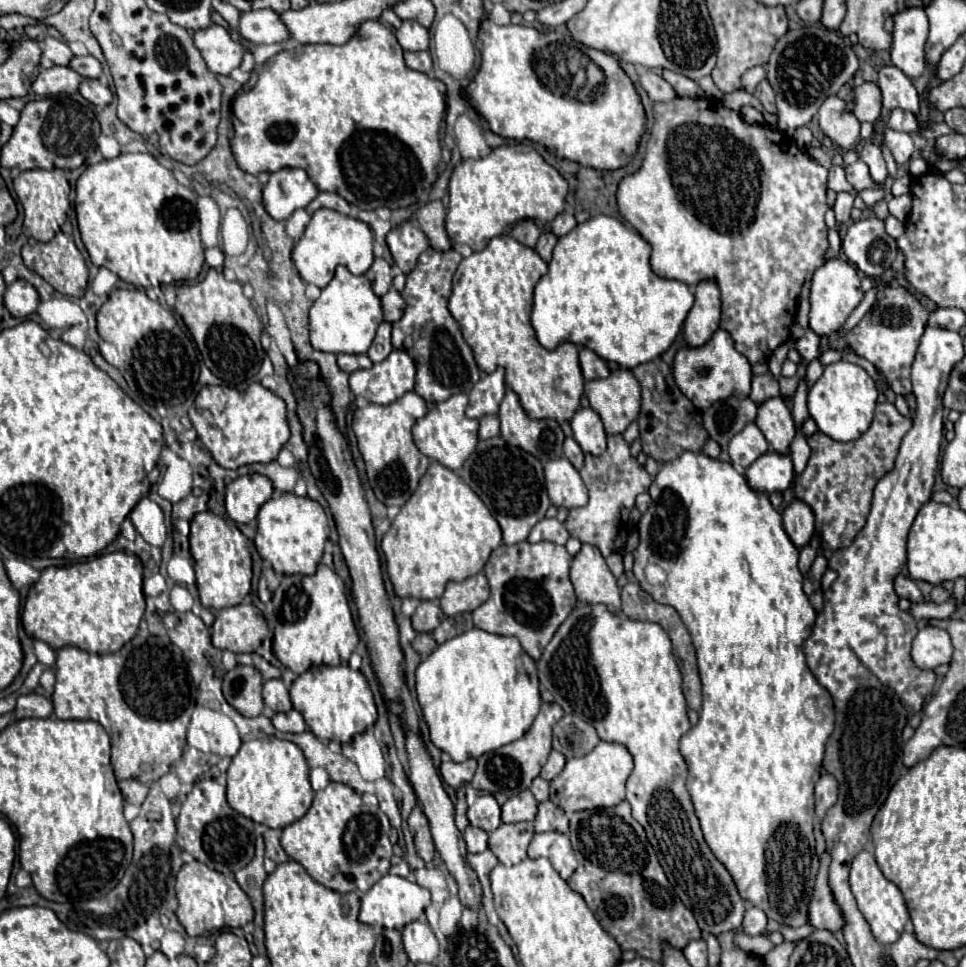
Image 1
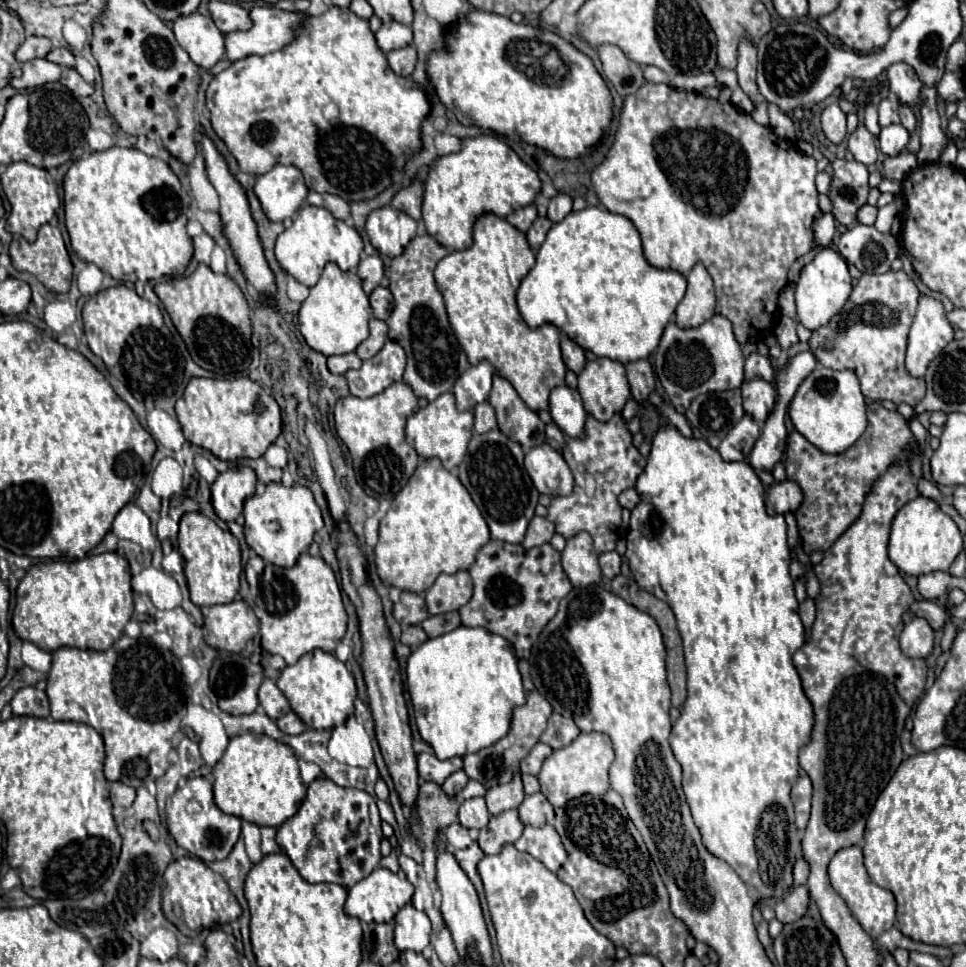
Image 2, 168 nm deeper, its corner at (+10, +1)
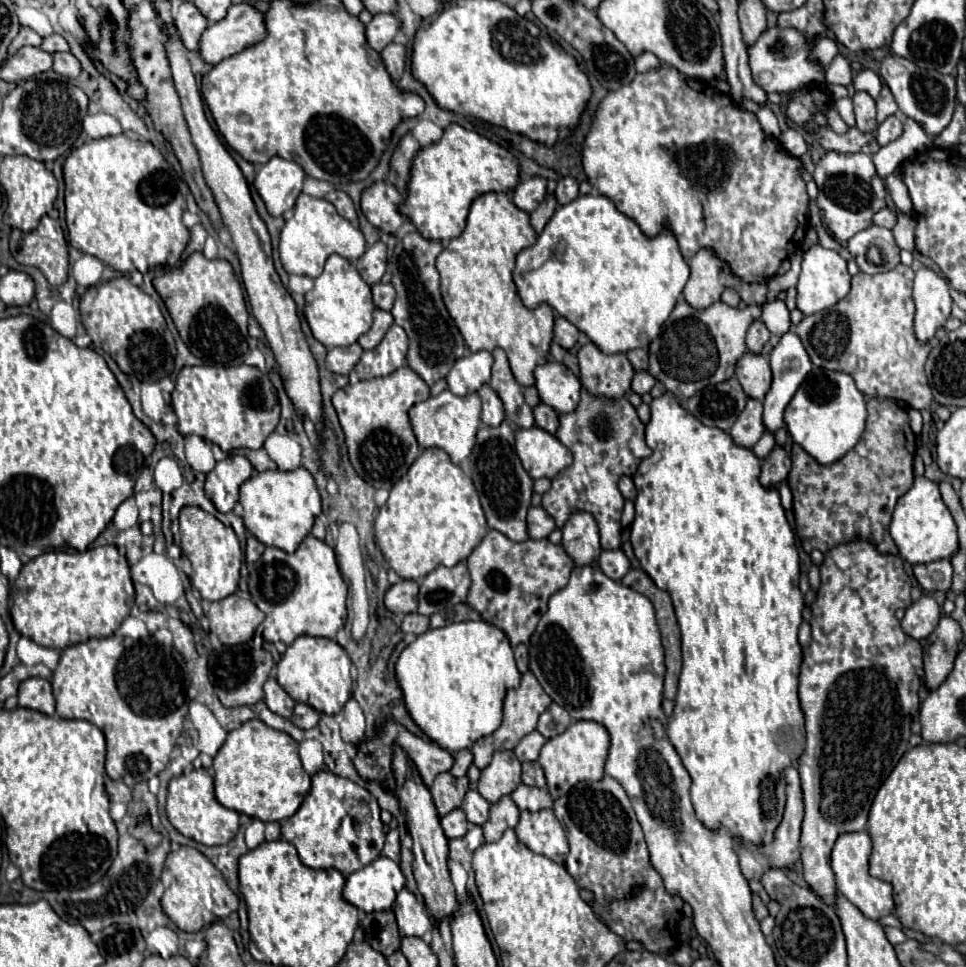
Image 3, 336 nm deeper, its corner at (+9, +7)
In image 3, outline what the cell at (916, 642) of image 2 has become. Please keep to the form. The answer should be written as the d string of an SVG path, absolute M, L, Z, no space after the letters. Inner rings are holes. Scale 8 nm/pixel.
M921 596L917 602L913 602L907 608L901 620L901 628L907 636L915 640L925 640L937 626L939 616L941 616L941 610L937 602L931 596Z

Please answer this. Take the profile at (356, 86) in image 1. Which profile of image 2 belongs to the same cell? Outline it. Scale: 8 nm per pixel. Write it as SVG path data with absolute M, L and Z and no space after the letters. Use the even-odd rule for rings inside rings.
M330 6L330 10L326 10L320 16L304 18L302 24L296 28L294 40L286 48L264 54L264 56L242 58L238 62L232 62L230 68L216 74L214 80L210 82L208 90L206 90L206 108L212 112L210 122L212 122L214 132L224 140L224 144L228 146L232 156L238 160L240 170L260 176L260 174L266 174L276 164L290 164L290 166L296 166L304 174L306 186L310 190L336 194L336 196L340 196L340 198L344 198L348 202L374 198L376 194L380 194L382 190L386 190L392 184L392 174L402 172L406 160L414 154L408 148L410 132L416 132L420 128L420 124L424 122L424 118L428 116L428 112L430 112L430 104L428 104L424 92L418 88L418 84L412 78L400 78L400 76L392 74L392 68L388 66L384 52L376 46L376 38L372 34L368 22L364 18L356 18L356 14L352 14L348 8L338 8L338 6ZM328 104L336 106L338 112L334 116L326 116L326 106Z

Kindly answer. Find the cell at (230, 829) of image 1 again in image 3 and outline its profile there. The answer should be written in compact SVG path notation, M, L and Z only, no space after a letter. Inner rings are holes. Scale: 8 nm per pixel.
M205 768L193 770L189 774L181 774L169 782L167 794L167 816L169 822L187 838L193 838L205 846L221 846L233 840L239 830L239 814L221 806L215 798L213 778Z

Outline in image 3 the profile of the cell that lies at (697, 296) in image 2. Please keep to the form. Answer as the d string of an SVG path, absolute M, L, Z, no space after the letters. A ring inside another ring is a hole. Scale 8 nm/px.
M699 250L691 260L691 278L683 290L683 296L691 308L705 310L709 304L717 302L721 298L721 292L725 290L721 280L737 280L737 276L731 274L729 266L715 258L711 250Z

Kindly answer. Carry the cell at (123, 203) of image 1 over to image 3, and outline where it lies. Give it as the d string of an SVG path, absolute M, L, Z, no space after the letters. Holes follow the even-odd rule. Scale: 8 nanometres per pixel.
M125 134L85 142L67 156L63 164L63 178L65 220L69 244L73 248L97 256L101 262L123 274L131 274L133 270L145 274L155 266L175 266L179 262L185 246L191 240L189 230L181 220L185 204L179 190L181 180L151 142L137 142Z

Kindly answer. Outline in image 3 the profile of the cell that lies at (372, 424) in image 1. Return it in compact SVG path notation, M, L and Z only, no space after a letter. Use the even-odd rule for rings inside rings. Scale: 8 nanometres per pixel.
M401 366L389 376L361 380L333 394L333 406L345 432L351 464L373 488L393 488L393 484L405 476L409 464L419 456L419 444L407 416L409 408L417 402L419 390L421 378L409 366Z

